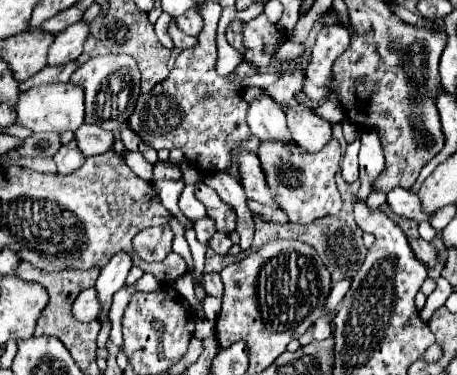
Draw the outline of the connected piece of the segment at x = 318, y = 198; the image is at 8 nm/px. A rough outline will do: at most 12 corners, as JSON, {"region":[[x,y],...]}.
{"region":[[269,141],[259,161],[293,223],[341,211],[339,141],[307,153]]}

